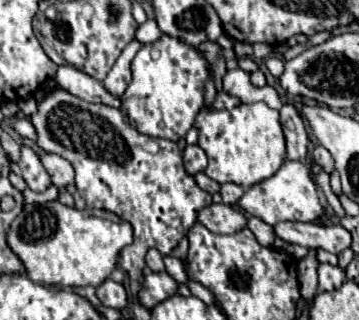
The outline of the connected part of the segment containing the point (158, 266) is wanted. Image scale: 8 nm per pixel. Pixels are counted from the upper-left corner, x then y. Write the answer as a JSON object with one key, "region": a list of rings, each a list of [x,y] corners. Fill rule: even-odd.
{"region":[[[149,248],[149,250],[147,250],[145,264],[147,264],[147,266],[153,270],[153,272],[163,272],[163,270],[165,270],[163,256],[161,256],[161,254],[159,254],[159,250],[155,250],[155,248]]]}

